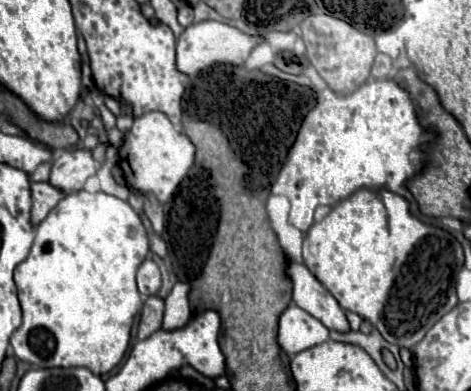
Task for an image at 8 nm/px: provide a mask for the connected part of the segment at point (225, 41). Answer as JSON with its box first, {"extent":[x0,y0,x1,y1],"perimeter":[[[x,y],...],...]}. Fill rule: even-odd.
{"extent":[177,21,261,75],"perimeter":[[[201,21],[193,23],[183,29],[183,33],[177,39],[177,69],[185,75],[195,75],[203,71],[205,67],[217,65],[217,63],[231,63],[231,65],[243,65],[249,57],[251,49],[261,43],[259,37],[251,37],[231,25],[219,23],[219,21]]]}

